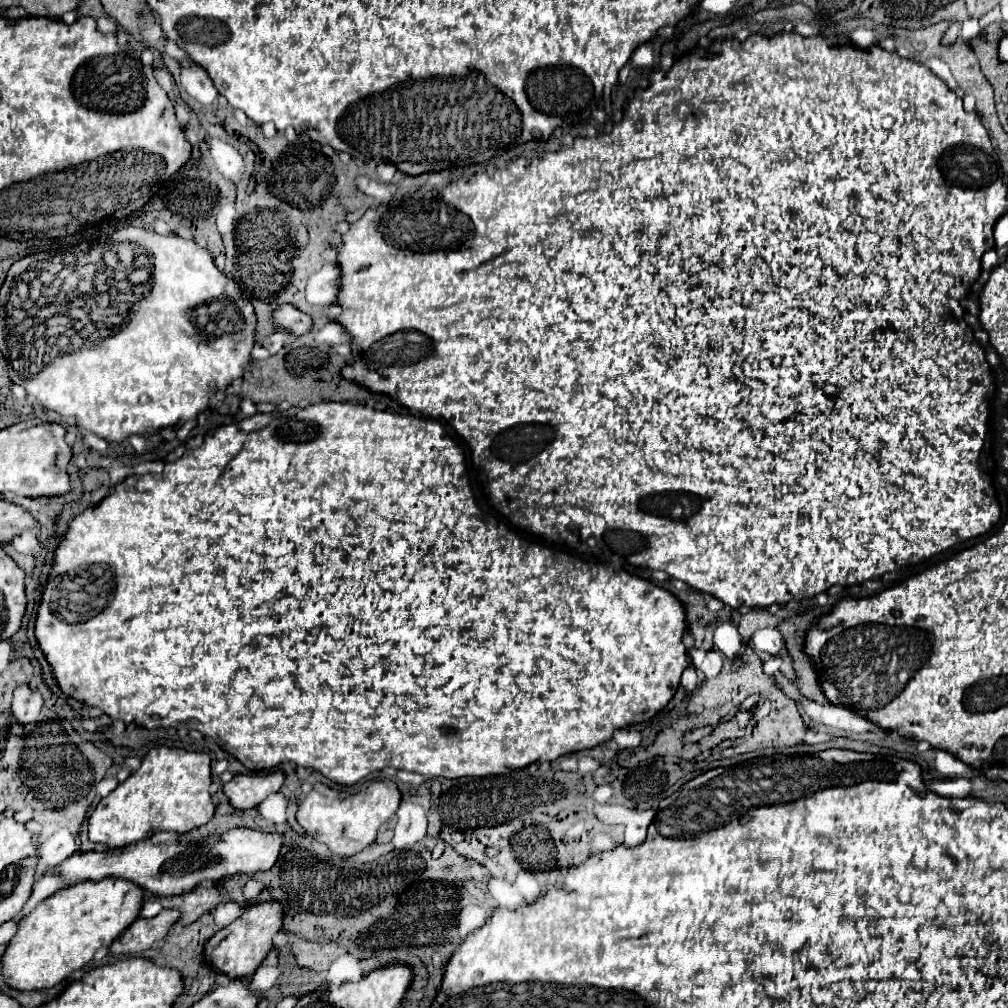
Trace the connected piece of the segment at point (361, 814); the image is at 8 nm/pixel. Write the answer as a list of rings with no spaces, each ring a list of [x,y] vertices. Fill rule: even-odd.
[[[390,779],[372,781],[366,787],[366,791],[352,795],[350,801],[340,801],[340,793],[336,789],[330,789],[324,783],[314,783],[312,791],[300,801],[296,821],[308,835],[312,835],[318,843],[326,845],[330,853],[348,857],[360,853],[362,849],[366,849],[376,841],[380,825],[386,823],[396,813],[400,801],[402,795],[396,783]]]

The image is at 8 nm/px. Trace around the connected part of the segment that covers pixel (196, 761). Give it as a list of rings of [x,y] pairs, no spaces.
[[[154,747],[142,761],[140,769],[104,797],[88,819],[88,837],[110,849],[142,841],[156,831],[190,833],[206,825],[214,815],[210,795],[210,757],[188,753],[184,749]]]

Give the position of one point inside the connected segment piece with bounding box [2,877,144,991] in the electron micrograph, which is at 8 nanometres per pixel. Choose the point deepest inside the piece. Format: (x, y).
(62, 934)

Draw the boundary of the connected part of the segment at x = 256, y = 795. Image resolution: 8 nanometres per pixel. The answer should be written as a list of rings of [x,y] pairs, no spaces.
[[[256,773],[256,775],[234,775],[224,783],[222,791],[236,809],[258,807],[270,793],[278,793],[284,783],[284,773]]]

